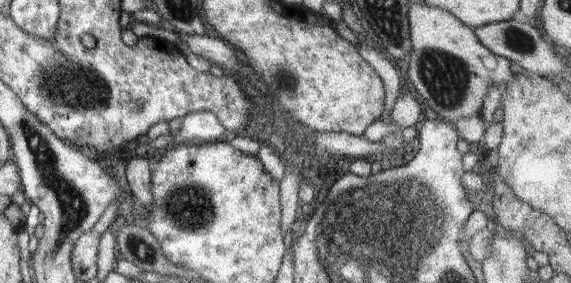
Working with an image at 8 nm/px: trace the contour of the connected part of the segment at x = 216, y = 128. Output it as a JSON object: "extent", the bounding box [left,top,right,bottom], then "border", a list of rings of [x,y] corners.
{"extent":[168,111,225,147],"border":[[[209,111],[193,112],[183,117],[181,128],[168,144],[169,147],[175,147],[194,142],[197,144],[210,143],[218,141],[224,130],[225,127]]]}

